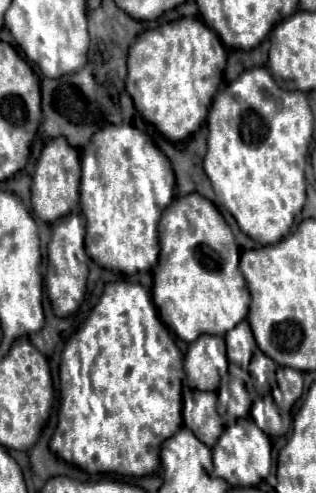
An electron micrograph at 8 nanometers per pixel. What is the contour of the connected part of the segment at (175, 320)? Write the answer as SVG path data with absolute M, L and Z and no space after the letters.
M199 192L175 198L159 222L161 254L153 272L153 302L161 320L183 342L193 342L201 334L223 336L249 310L249 290L239 272L239 248L233 232L215 204Z

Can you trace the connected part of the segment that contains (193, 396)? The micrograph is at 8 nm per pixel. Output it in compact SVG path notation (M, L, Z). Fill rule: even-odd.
M193 390L183 400L183 424L185 428L193 430L205 446L213 448L217 438L223 432L223 420L217 414L217 394L215 392L199 392Z

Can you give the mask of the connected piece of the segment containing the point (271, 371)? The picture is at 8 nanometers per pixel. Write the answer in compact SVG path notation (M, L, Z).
M263 352L251 354L249 372L259 386L265 385L265 379L275 379L276 369L277 365Z

